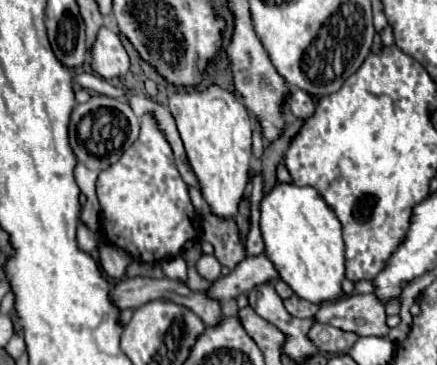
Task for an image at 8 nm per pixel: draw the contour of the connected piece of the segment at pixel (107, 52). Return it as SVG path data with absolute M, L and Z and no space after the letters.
M106 27L100 29L100 35L92 47L92 67L104 79L126 75L130 67L130 59L126 49L122 47L118 33Z

